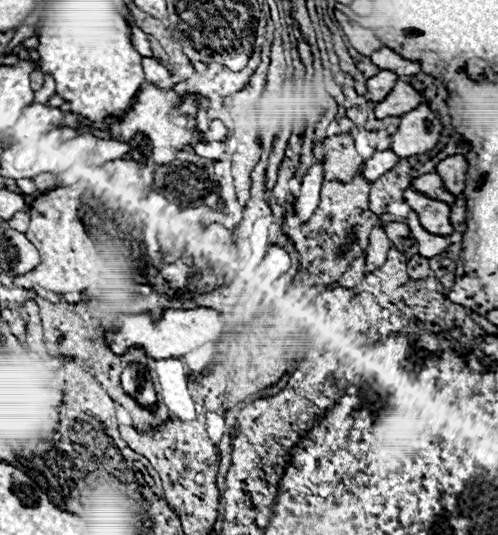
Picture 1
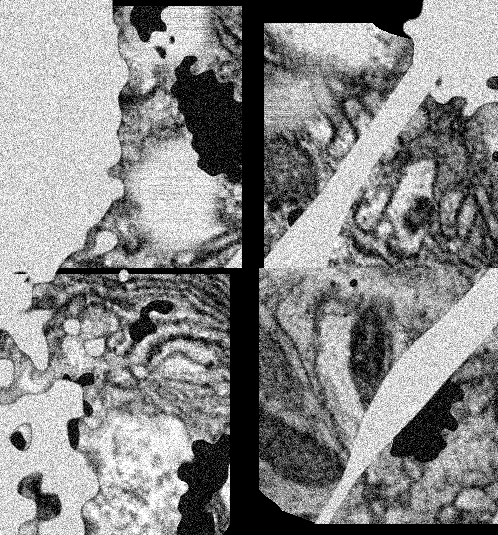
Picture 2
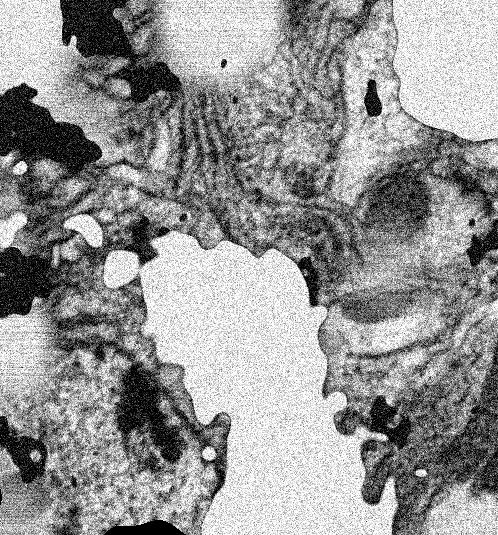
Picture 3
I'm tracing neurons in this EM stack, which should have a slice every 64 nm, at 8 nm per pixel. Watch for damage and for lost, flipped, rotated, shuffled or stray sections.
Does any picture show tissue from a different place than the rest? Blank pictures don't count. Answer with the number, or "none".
none

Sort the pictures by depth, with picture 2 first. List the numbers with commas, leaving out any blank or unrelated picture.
2, 3, 1

